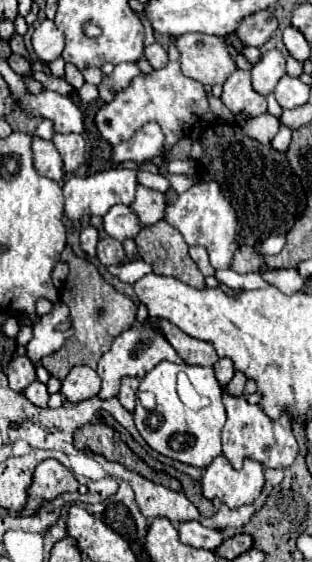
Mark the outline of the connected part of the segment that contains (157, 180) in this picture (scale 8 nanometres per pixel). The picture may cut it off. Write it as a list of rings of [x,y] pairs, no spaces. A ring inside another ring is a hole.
[[[138,170],[138,178],[140,178],[140,184],[148,188],[156,188],[160,192],[166,192],[170,188],[170,182],[162,174],[150,174],[146,170]]]

